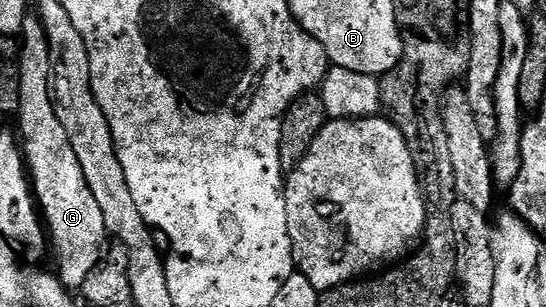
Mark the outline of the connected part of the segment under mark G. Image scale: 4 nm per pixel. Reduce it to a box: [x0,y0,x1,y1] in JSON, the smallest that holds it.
[18,17,109,289]

